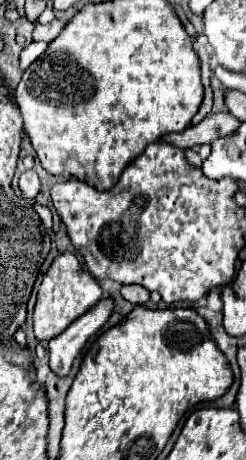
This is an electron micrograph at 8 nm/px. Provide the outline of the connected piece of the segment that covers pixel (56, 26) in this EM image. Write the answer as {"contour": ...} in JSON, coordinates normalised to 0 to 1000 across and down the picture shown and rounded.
{"contour":[[[244,41],[211,46],[203,54],[154,54],[130,72],[130,89],[179,89],[179,93],[203,93],[220,80],[236,80],[236,72],[252,67],[260,50]]]}

